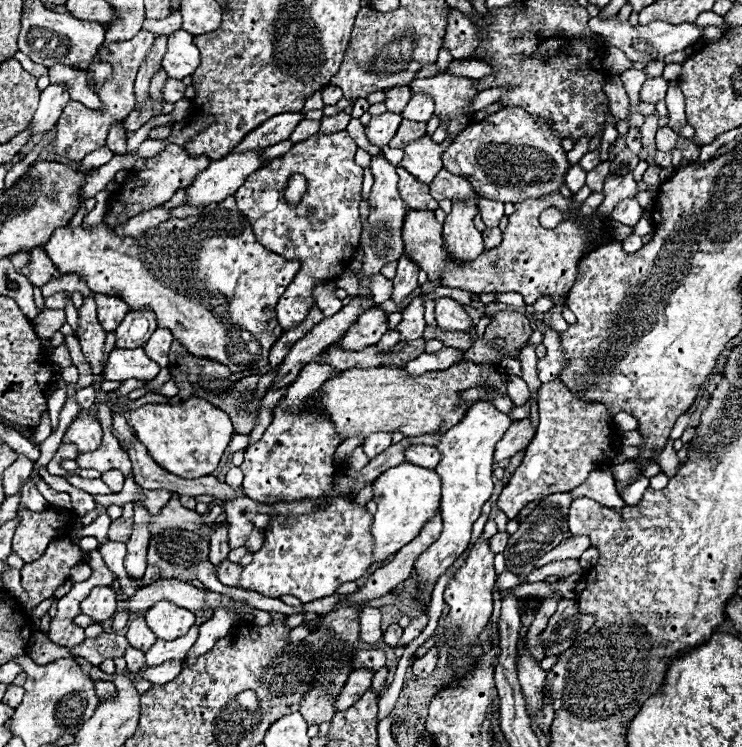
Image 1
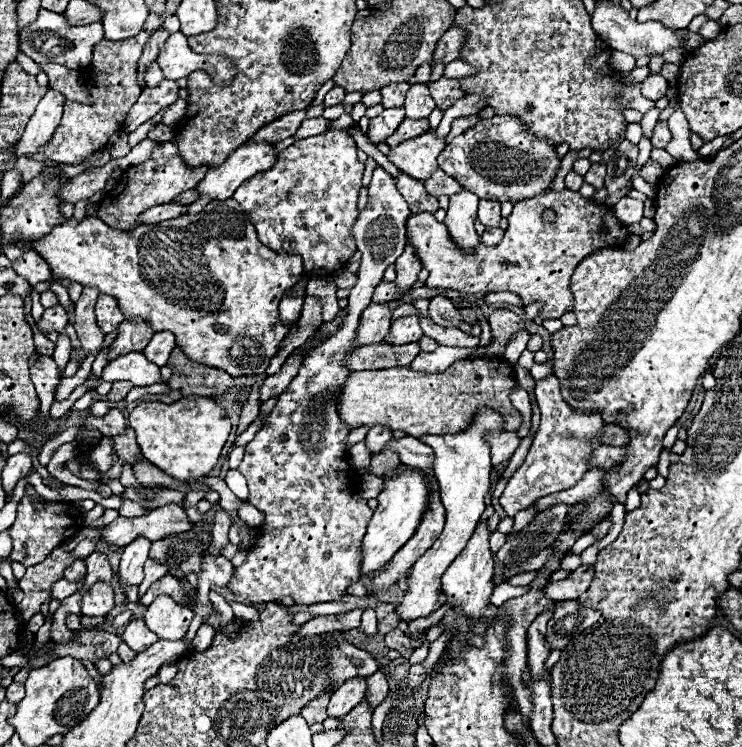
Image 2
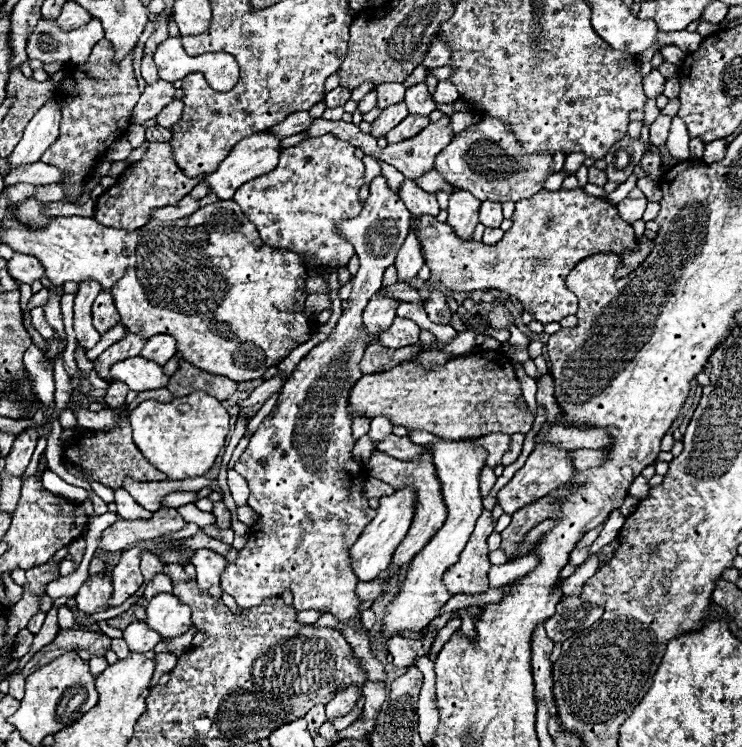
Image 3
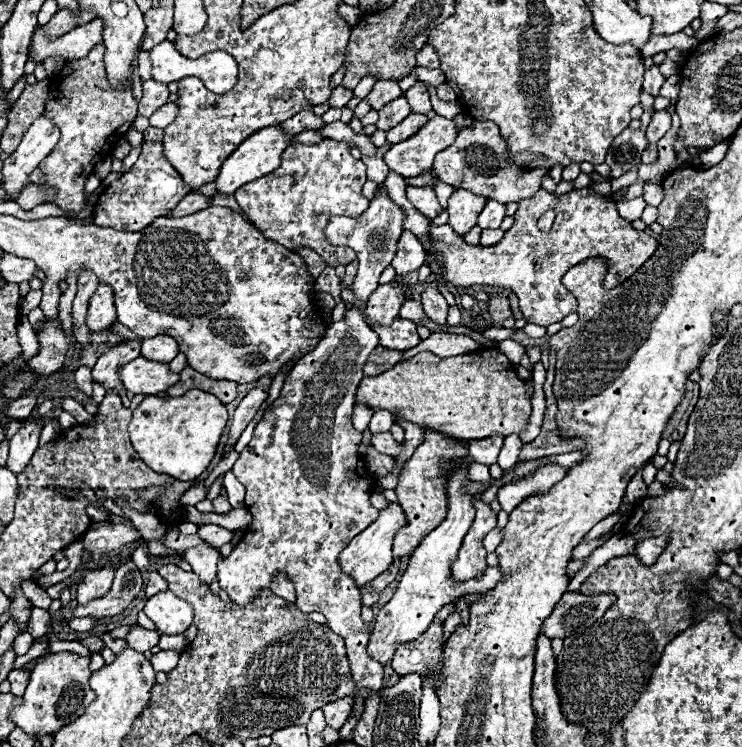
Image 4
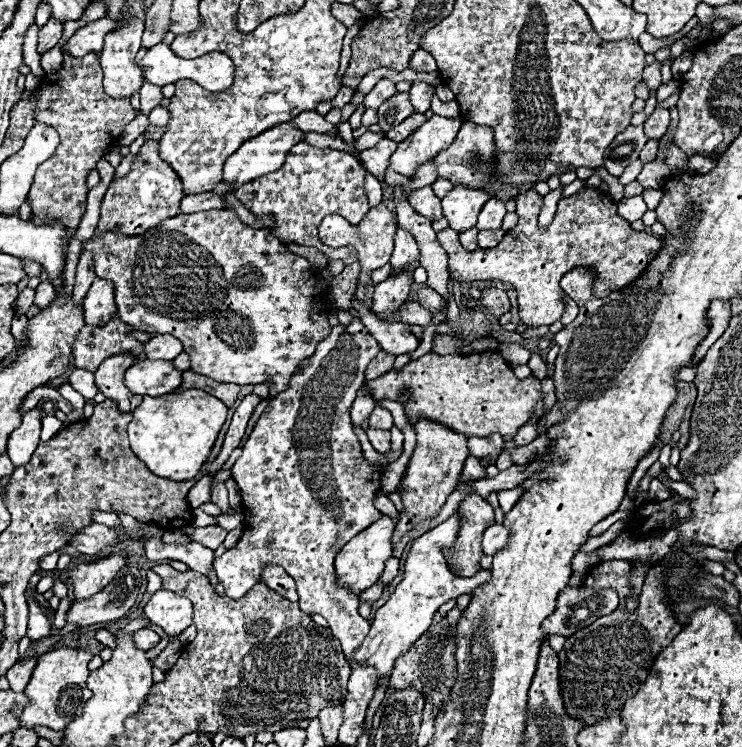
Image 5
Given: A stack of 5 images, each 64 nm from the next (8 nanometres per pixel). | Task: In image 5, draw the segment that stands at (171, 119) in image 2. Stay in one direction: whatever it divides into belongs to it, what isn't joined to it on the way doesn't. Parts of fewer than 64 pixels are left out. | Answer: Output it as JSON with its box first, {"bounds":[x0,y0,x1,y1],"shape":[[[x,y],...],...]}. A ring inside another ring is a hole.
{"bounds":[148,106,170,126],"shape":[[[158,106],[156,110],[152,110],[152,114],[148,118],[150,118],[152,126],[166,126],[170,120],[170,112],[166,106]]]}

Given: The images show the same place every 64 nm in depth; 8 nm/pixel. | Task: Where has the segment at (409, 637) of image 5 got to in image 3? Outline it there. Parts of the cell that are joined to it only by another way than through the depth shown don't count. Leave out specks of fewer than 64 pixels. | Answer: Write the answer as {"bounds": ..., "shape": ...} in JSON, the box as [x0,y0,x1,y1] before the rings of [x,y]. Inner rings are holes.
{"bounds":[376,432,538,650],"shape":[[[410,432],[408,434],[412,442],[416,444],[430,444],[434,454],[434,466],[438,480],[442,484],[442,496],[444,504],[448,508],[448,518],[444,526],[432,536],[428,546],[410,562],[406,580],[402,584],[402,590],[398,598],[386,608],[384,626],[382,632],[376,636],[378,646],[386,650],[386,640],[392,634],[402,634],[402,630],[424,630],[430,620],[440,612],[440,608],[448,602],[450,594],[446,586],[442,584],[442,574],[448,570],[448,566],[456,564],[458,554],[464,550],[476,520],[480,518],[484,506],[482,506],[482,494],[480,494],[480,472],[486,466],[486,450],[482,446],[474,444],[474,438],[468,440],[444,440],[428,432]],[[532,552],[527,556],[507,562],[504,565],[492,565],[488,573],[489,586],[490,588],[500,588],[500,586],[504,586],[504,584],[512,582],[534,570],[538,563],[538,555]]]}

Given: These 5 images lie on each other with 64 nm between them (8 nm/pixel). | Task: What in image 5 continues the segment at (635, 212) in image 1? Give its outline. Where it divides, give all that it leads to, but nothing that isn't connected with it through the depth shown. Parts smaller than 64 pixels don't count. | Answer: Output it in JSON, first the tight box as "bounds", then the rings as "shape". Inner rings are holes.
{"bounds":[618,196,646,222],"shape":[[[642,196],[622,198],[622,200],[618,202],[618,214],[620,214],[624,220],[628,220],[628,222],[640,220],[644,212],[646,212],[646,204],[644,204]]]}

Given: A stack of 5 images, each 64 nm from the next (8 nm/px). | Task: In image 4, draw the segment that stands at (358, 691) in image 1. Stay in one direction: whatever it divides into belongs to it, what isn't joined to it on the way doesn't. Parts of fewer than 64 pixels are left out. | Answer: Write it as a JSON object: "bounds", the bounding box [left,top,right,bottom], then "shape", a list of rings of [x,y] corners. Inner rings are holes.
{"bounds":[322,696,354,730],"shape":[[[344,696],[344,698],[336,700],[336,702],[326,704],[322,710],[324,710],[324,716],[326,716],[328,726],[340,730],[340,726],[344,726],[344,722],[348,718],[352,706],[354,706],[354,696]]]}

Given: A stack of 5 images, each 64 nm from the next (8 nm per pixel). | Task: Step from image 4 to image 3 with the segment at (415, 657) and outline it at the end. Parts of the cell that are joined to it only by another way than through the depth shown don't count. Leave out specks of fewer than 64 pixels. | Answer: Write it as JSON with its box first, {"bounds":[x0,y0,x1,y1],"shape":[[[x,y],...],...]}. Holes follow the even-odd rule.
{"bounds":[388,626,434,668],"shape":[[[429,626],[419,640],[410,640],[410,638],[402,638],[402,636],[388,638],[388,652],[394,656],[392,664],[398,668],[412,666],[414,656],[418,656],[418,654],[429,655],[432,642],[434,642],[434,634]]]}

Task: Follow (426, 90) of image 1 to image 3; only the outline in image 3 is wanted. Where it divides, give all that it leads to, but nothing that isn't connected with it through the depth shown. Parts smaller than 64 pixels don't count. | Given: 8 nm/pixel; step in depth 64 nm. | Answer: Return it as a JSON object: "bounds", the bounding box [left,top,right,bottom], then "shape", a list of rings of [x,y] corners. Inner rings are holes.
{"bounds":[432,80,460,104],"shape":[[[442,80],[436,84],[436,90],[432,94],[432,98],[438,102],[438,104],[452,104],[460,98],[456,86],[450,82],[450,80]]]}

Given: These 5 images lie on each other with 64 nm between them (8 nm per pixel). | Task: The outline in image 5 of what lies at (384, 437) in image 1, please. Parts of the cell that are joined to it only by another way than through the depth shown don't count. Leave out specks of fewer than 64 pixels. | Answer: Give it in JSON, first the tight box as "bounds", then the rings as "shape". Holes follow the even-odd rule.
{"bounds":[368,406,394,430],"shape":[[[376,406],[376,408],[374,408],[374,412],[372,412],[372,414],[370,414],[370,418],[368,418],[368,424],[370,424],[370,428],[390,430],[394,422],[392,422],[392,414],[390,414],[388,410],[384,410],[384,408]]]}

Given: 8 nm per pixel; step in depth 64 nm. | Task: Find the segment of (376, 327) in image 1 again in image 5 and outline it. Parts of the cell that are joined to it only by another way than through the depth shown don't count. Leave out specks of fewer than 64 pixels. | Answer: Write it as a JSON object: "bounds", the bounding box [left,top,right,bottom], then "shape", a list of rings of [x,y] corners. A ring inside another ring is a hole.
{"bounds":[370,272,412,316],"shape":[[[400,272],[396,276],[390,276],[388,280],[376,284],[374,294],[372,294],[372,306],[370,306],[372,314],[376,314],[376,316],[394,314],[406,302],[410,284],[412,284],[412,278],[408,276],[408,272]]]}

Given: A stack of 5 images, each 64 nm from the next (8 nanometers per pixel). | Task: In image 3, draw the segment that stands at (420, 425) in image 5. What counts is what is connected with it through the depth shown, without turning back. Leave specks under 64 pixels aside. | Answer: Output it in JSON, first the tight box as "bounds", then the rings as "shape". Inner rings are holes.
{"bounds":[368,446,446,568],"shape":[[[426,446],[426,450],[428,450],[428,454],[424,454],[424,458],[420,458],[420,462],[398,462],[394,458],[386,458],[378,450],[374,450],[374,454],[370,456],[368,468],[370,468],[372,476],[388,482],[394,488],[412,484],[412,486],[416,486],[416,492],[418,492],[416,514],[414,514],[412,526],[408,531],[408,536],[404,538],[404,542],[400,542],[400,546],[396,548],[394,558],[392,558],[392,566],[396,566],[396,568],[408,566],[412,562],[412,558],[430,542],[430,538],[436,534],[436,530],[440,530],[446,520],[446,506],[444,506],[444,500],[442,500],[442,488],[440,488],[440,480],[436,476],[430,446]]]}

